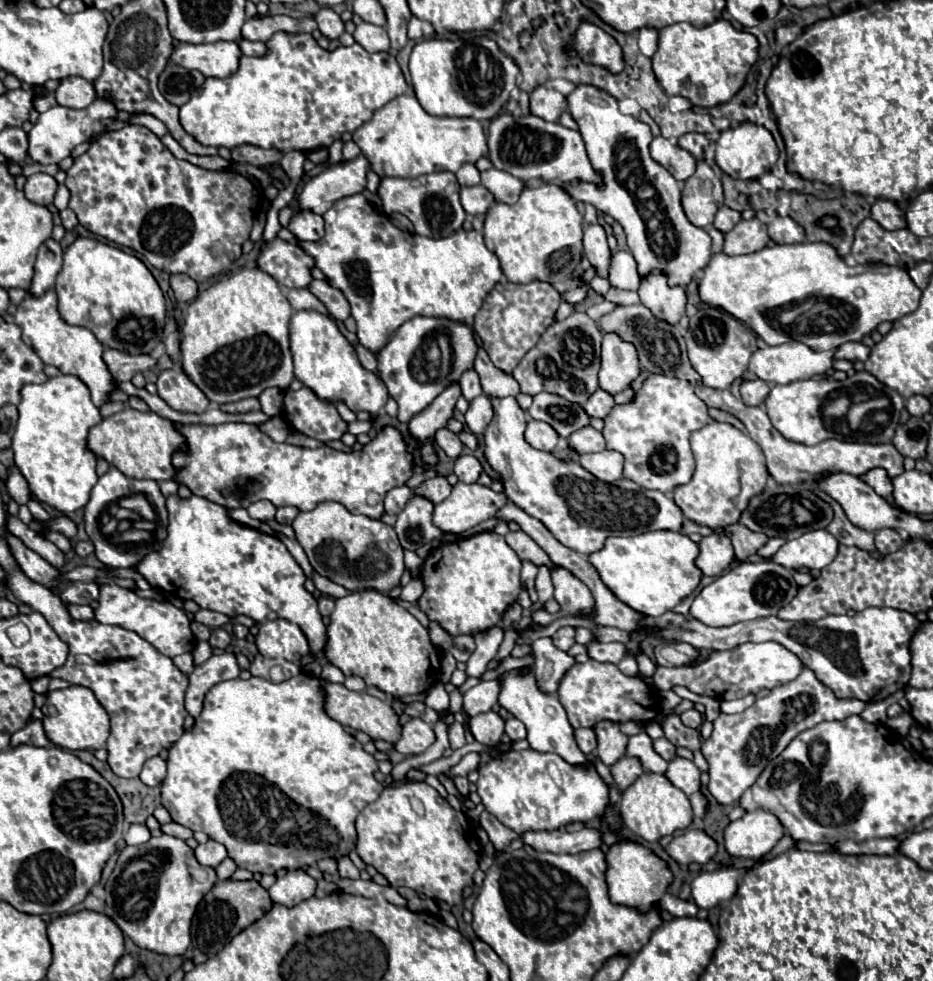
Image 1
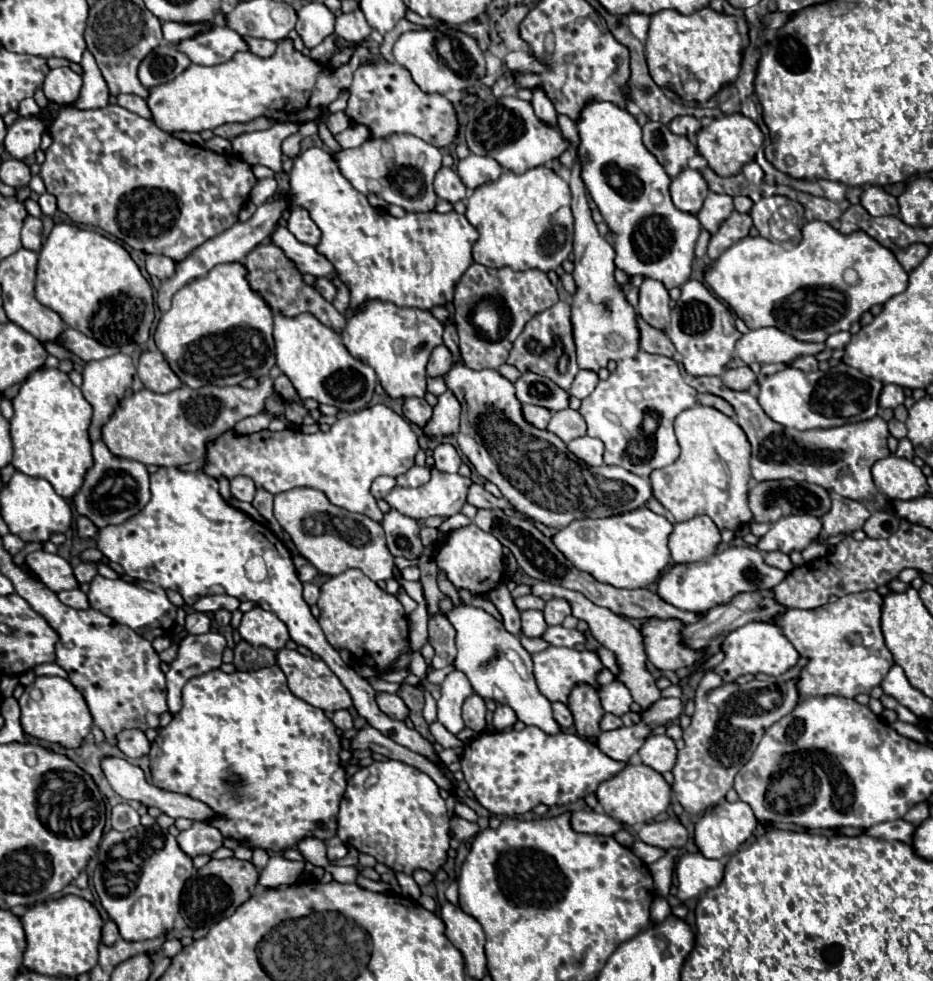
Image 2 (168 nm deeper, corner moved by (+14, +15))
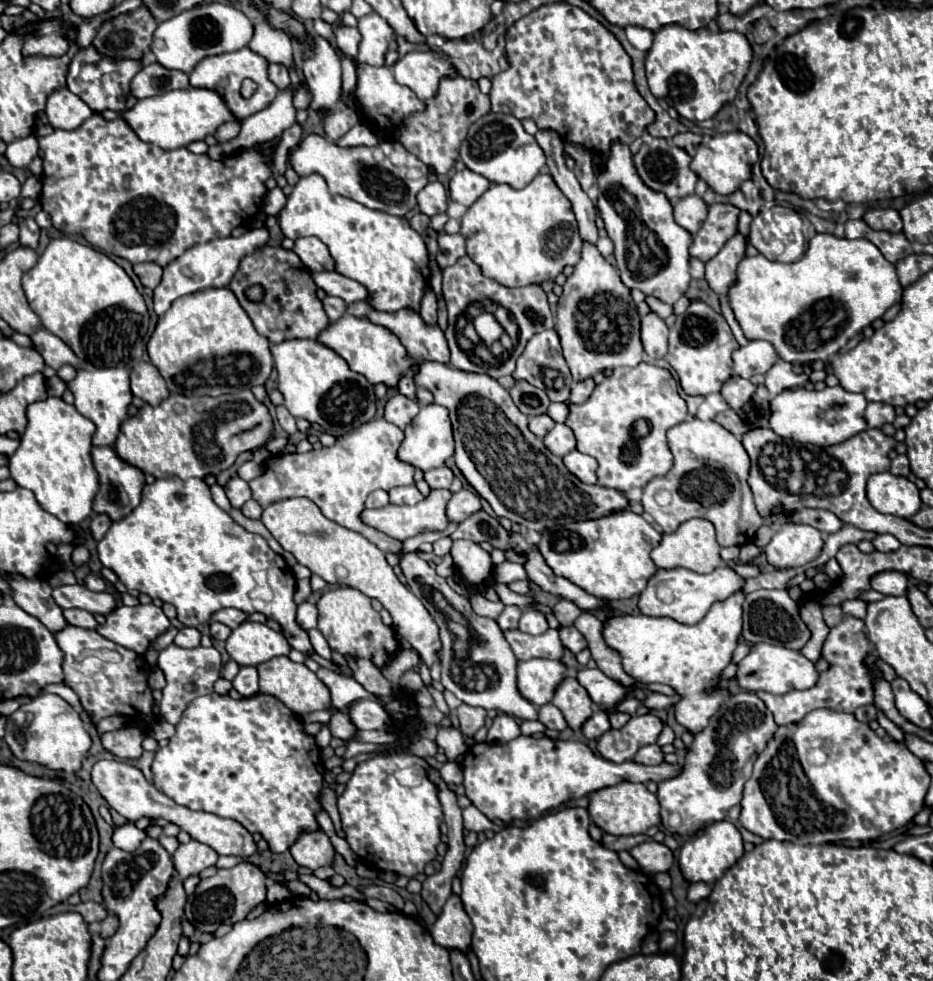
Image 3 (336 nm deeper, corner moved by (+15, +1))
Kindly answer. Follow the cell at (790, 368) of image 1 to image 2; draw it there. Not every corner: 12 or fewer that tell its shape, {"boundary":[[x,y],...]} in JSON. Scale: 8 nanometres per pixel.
{"boundary":[[756,328],[736,342],[752,364],[790,364],[826,350],[794,340],[778,328]]}

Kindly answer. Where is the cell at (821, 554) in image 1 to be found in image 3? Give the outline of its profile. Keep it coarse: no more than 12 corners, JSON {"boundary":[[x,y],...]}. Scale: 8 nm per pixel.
{"boundary":[[785,522],[765,546],[775,568],[813,562],[823,534]]}

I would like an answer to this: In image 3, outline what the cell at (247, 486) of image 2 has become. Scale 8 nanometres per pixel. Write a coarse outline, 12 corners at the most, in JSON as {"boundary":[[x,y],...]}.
{"boundary":[[241,478],[225,486],[233,508],[251,500],[251,488]]}

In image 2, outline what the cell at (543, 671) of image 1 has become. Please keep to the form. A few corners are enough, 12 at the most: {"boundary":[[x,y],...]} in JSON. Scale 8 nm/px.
{"boundary":[[540,610],[522,612],[522,634],[540,638],[548,628]]}

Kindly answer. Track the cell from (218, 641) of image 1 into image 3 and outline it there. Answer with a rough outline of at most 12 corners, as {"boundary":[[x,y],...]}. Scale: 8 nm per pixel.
{"boundary":[[181,628],[173,642],[181,648],[197,648],[201,632]]}

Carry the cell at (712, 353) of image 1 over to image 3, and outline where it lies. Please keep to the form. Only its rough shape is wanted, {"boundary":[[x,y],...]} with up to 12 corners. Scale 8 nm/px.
{"boundary":[[691,300],[665,360],[685,394],[731,378],[739,344],[725,318]]}

